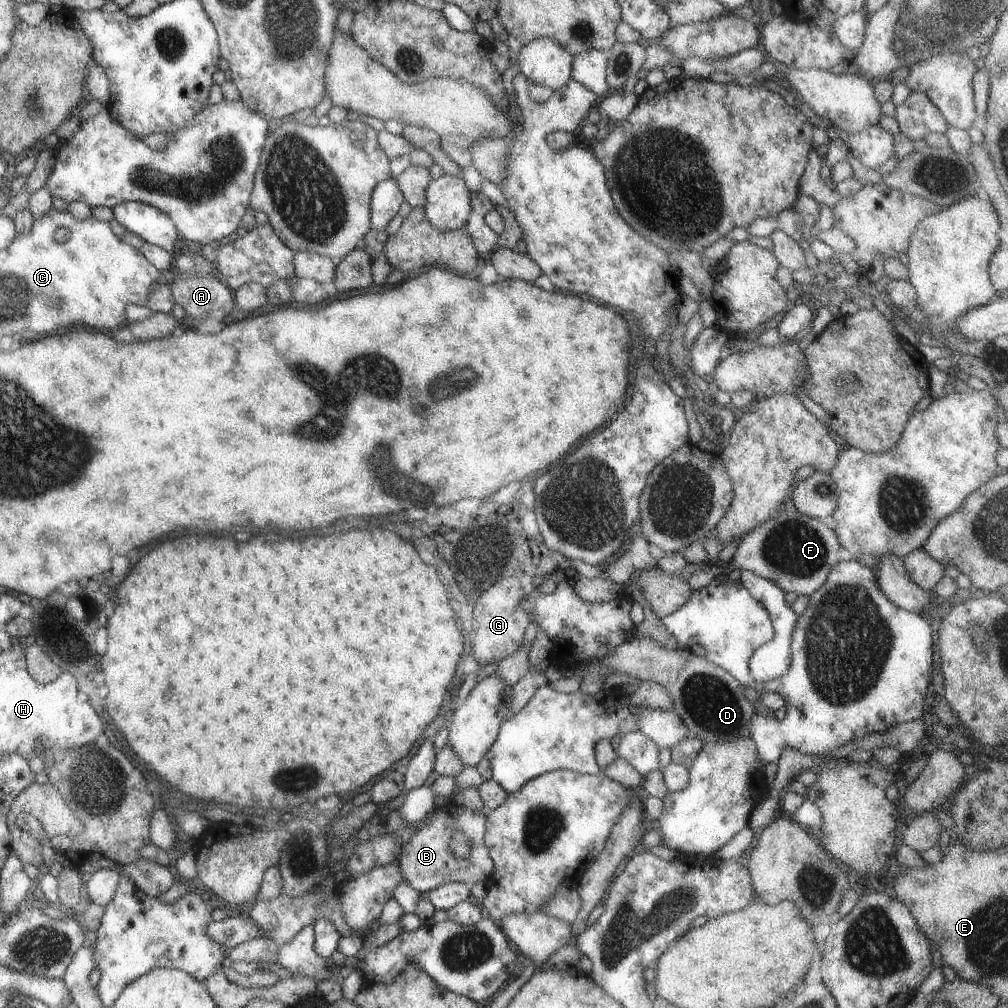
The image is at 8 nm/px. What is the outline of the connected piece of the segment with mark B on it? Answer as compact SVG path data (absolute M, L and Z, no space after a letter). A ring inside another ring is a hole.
M447 804L441 808L436 808L435 812L431 814L429 822L425 822L411 838L409 842L401 845L399 854L396 856L397 868L403 876L403 880L407 883L415 892L419 892L422 897L427 891L430 891L432 888L435 888L439 885L445 884L446 882L464 882L468 885L473 885L475 882L486 883L488 877L491 874L493 868L493 862L489 858L488 850L483 846L483 835L485 832L485 815L481 814L480 810L465 810L465 808L459 808L455 804ZM459 832L467 838L469 842L469 856L467 858L455 858L452 856L449 851L449 840L451 836Z

